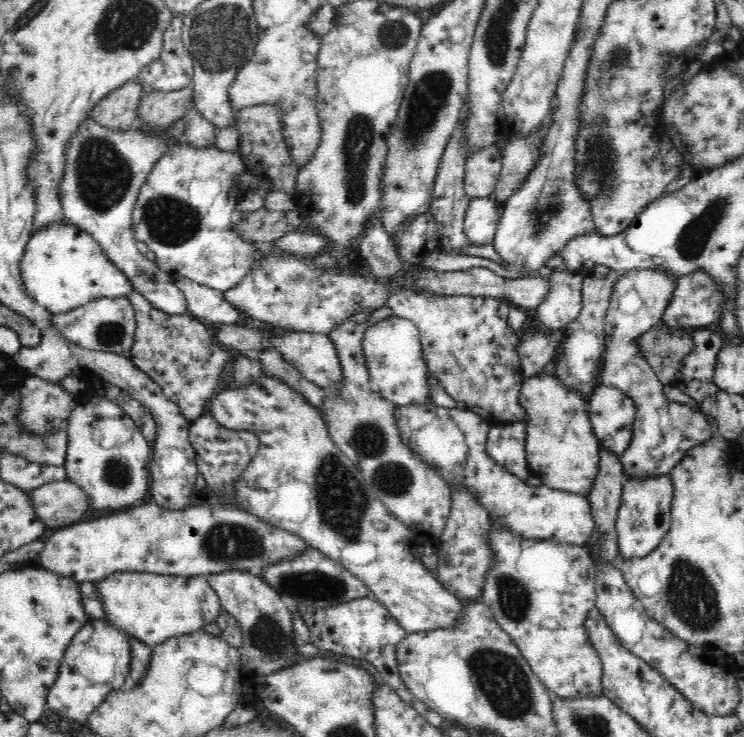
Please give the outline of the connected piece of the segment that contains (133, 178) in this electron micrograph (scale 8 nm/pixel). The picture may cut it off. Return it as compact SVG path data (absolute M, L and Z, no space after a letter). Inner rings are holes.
M88 116L78 126L78 130L74 132L74 136L70 138L70 142L66 146L66 166L64 166L62 184L60 184L60 190L58 190L65 221L88 232L92 239L102 246L104 253L106 253L106 259L114 264L114 267L118 267L118 271L124 273L126 279L132 283L133 290L144 296L152 307L174 317L189 313L186 297L174 284L172 275L160 271L155 260L148 260L144 254L140 253L136 246L134 229L132 229L132 216L142 184L146 182L147 176L152 172L158 159L166 151L169 151L170 145L176 143L176 140L172 139L168 145L162 139L162 136L150 133L149 130L142 132L137 125L130 130L124 130L124 132L112 130L100 126L93 118Z

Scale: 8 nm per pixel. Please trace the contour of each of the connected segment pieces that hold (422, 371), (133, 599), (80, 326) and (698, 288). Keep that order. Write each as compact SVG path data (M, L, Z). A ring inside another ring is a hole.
M392 315L370 325L363 336L363 353L373 389L395 407L431 402L428 365L418 327L412 321Z
M118 571L96 581L104 619L152 649L173 636L190 634L209 622L216 622L222 606L217 592L208 582L208 574L198 576L159 575L138 571Z
M127 296L98 298L99 300L76 308L67 314L53 315L52 325L62 337L80 345L82 348L122 354L130 351L134 344L136 314Z
M702 271L678 279L671 300L661 320L670 328L694 330L713 327L724 308L720 287Z

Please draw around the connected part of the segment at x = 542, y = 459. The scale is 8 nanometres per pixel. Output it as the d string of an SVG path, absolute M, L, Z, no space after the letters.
M544 372L536 374L532 378L525 378L523 382L522 392L519 393L519 403L526 411L525 457L529 469L547 487L582 493L586 497L593 487L594 479L599 471L600 444L591 425L584 395L574 392L574 388L567 388L556 375L544 374Z

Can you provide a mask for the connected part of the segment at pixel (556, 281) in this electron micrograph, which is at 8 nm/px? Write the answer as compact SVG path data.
M560 268L549 277L551 290L537 309L537 317L550 330L563 330L581 316L583 278L581 272Z

